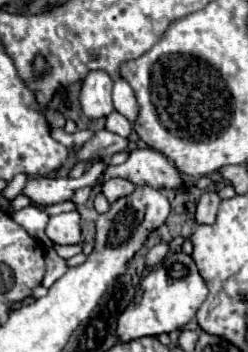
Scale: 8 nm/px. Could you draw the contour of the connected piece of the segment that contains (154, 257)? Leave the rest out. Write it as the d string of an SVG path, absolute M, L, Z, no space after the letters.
M158 243L158 245L154 245L154 247L148 251L148 255L146 255L146 265L148 265L148 267L158 265L158 263L166 257L166 253L168 253L168 243Z

